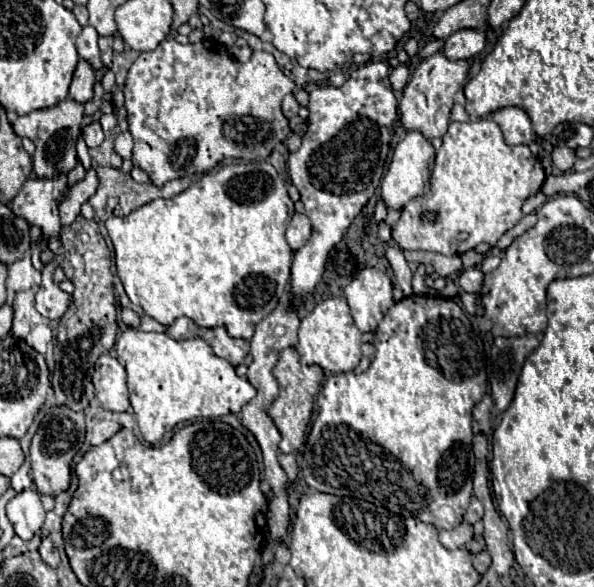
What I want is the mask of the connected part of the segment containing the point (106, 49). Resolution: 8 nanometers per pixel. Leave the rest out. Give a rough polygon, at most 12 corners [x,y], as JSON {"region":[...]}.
{"region":[[101,38],[101,62],[99,70],[101,80],[105,72],[111,68],[111,54],[113,54],[113,38]]}

